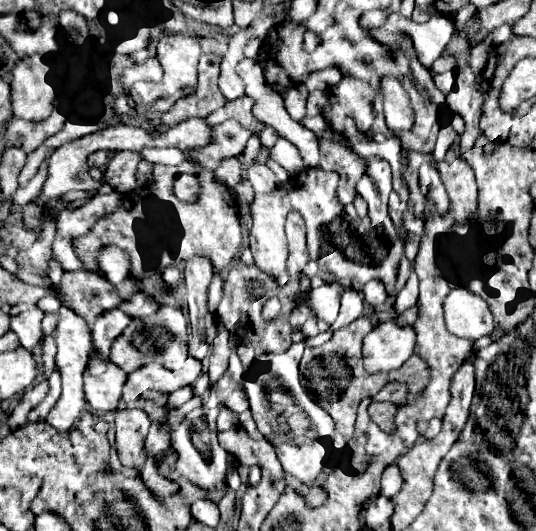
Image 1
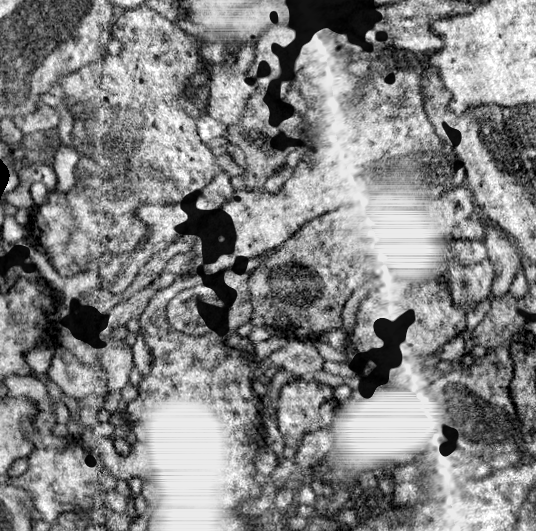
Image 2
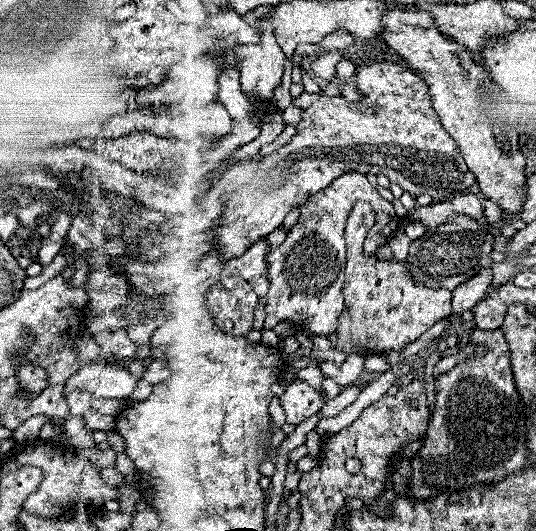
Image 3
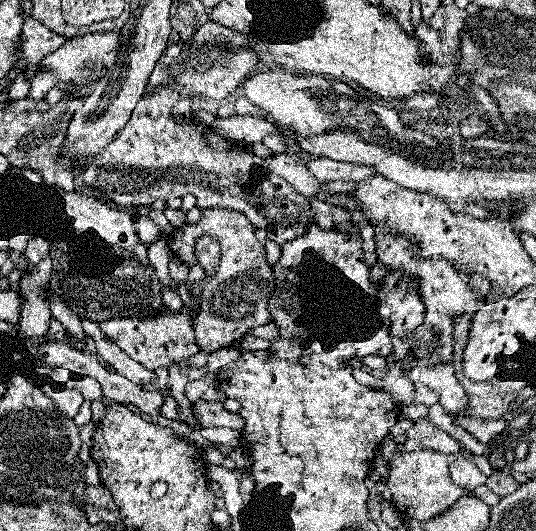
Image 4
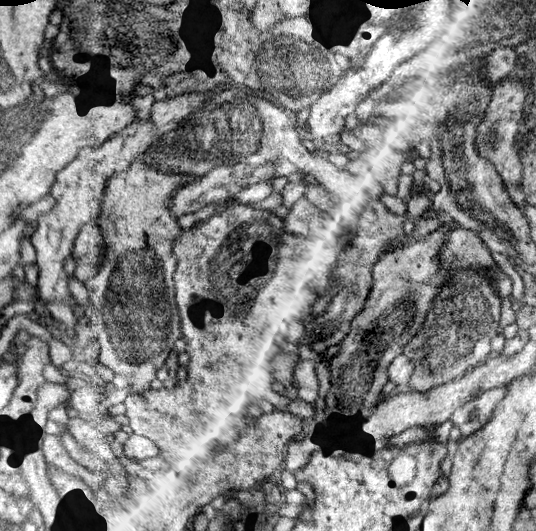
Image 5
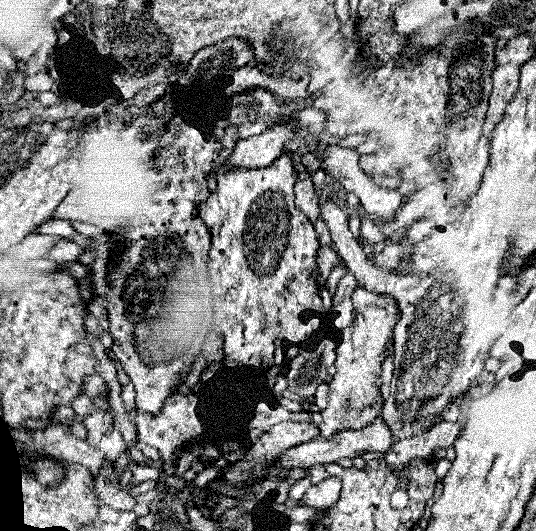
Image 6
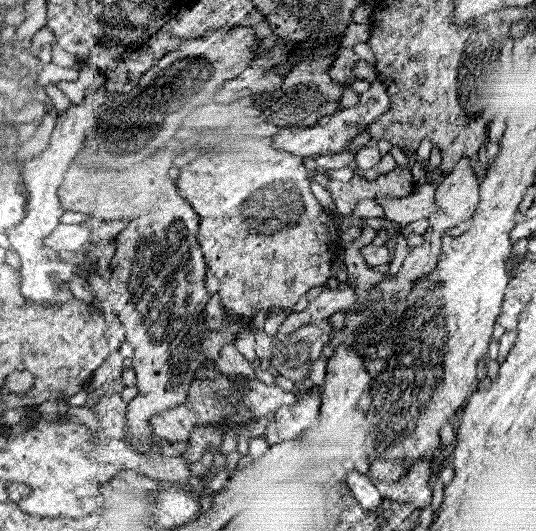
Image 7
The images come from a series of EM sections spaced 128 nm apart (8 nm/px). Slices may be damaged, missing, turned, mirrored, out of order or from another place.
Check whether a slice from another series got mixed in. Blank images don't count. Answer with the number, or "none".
1

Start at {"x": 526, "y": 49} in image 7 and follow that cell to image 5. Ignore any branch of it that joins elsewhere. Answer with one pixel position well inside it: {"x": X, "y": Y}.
{"x": 498, "y": 67}

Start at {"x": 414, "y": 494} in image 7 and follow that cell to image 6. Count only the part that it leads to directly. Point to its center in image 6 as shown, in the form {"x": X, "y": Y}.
{"x": 443, "y": 435}

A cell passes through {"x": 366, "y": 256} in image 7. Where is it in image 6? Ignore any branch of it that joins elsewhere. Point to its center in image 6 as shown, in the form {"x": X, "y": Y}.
{"x": 454, "y": 317}

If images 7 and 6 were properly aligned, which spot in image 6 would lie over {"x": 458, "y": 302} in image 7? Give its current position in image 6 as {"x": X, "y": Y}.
{"x": 460, "y": 321}

